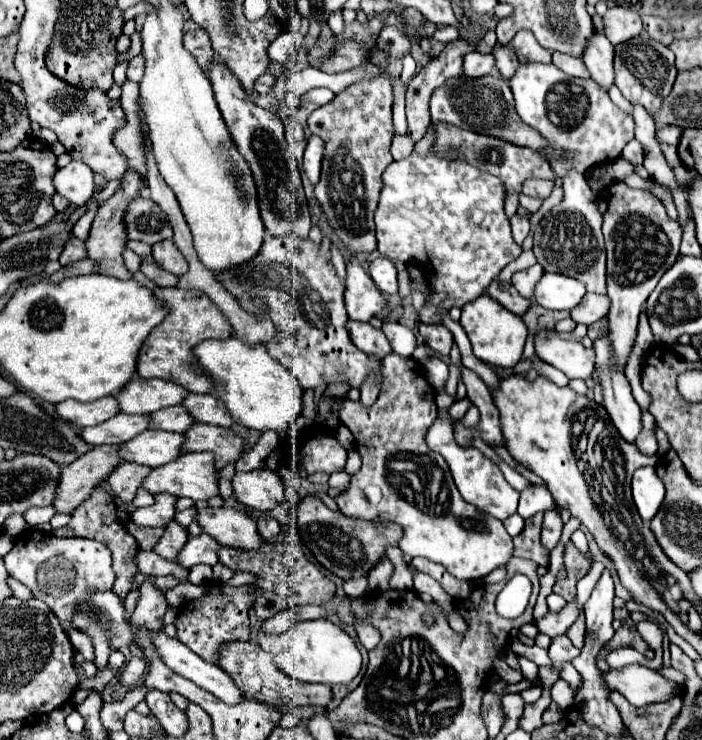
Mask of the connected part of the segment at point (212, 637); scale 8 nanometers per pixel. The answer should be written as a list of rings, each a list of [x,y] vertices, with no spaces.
[[[249,585],[241,587],[225,587],[213,589],[205,597],[187,603],[179,609],[179,617],[175,619],[177,637],[185,643],[193,653],[197,653],[203,661],[219,665],[215,657],[219,657],[219,649],[231,641],[249,641],[249,607],[253,605],[253,593]]]

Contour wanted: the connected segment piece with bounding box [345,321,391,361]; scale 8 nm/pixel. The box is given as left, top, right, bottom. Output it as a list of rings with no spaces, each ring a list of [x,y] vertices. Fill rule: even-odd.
[[[347,321],[345,327],[349,331],[353,345],[357,349],[361,349],[363,353],[367,353],[379,361],[387,353],[391,353],[391,345],[389,345],[389,341],[381,329],[375,329],[369,323],[361,323],[361,321]]]

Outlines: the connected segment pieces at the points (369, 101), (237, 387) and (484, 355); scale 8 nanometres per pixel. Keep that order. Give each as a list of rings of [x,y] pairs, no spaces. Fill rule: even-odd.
[[[383,27],[377,45],[387,55],[385,65],[377,65],[381,75],[361,79],[341,93],[329,105],[315,109],[307,117],[307,129],[311,135],[319,135],[325,141],[325,159],[321,179],[315,185],[315,197],[323,207],[335,235],[353,253],[371,253],[377,249],[373,215],[379,205],[379,193],[383,187],[383,171],[393,161],[389,147],[393,139],[393,79],[401,75],[401,59],[411,51],[407,35],[399,27]]]
[[[237,335],[225,341],[209,339],[195,347],[201,367],[213,377],[217,397],[227,405],[237,423],[247,429],[275,431],[280,441],[294,438],[291,423],[303,409],[303,389],[297,377],[279,361],[275,361],[265,347],[247,347]]]
[[[481,295],[475,301],[467,303],[461,311],[463,313],[461,313],[459,323],[465,329],[471,345],[473,345],[475,357],[479,357],[481,361],[485,361],[489,365],[513,369],[519,363],[519,359],[523,357],[523,347],[525,347],[525,339],[527,339],[527,327],[523,323],[523,319],[519,315],[509,313],[505,307],[501,307],[497,301],[493,301],[487,295]]]

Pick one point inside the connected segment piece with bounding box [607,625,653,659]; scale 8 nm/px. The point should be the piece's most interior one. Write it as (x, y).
(628, 636)

